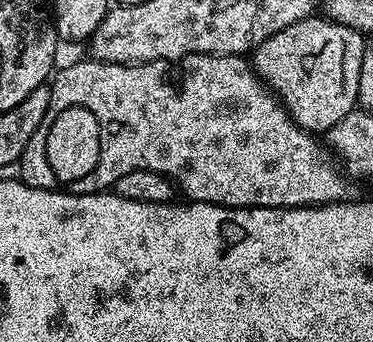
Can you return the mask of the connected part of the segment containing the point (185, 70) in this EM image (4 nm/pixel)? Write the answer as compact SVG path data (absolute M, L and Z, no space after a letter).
M200 54L185 56L182 60L174 62L154 60L148 64L102 64L100 60L84 58L76 64L69 65L68 68L60 67L49 84L51 90L49 110L45 110L45 118L41 118L41 126L37 126L33 138L29 138L29 146L25 146L19 159L20 177L23 183L34 188L55 190L60 186L74 185L71 184L74 180L83 180L82 191L98 192L114 186L117 178L121 178L121 174L129 174L133 170L153 170L164 178L170 178L172 181L179 180L184 194L187 195L184 197L188 201L200 204L220 204L226 208L309 208L317 204L333 204L342 201L346 197L343 195L347 192L348 177L341 171L336 157L324 145L323 149L315 141L318 139L312 133L297 127L291 121L291 116L278 96L259 79L259 73L254 67L248 61L246 64L245 61L243 56Z

